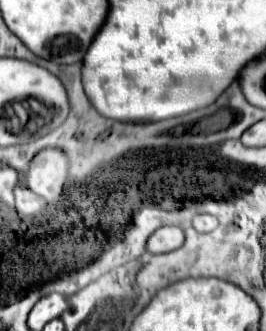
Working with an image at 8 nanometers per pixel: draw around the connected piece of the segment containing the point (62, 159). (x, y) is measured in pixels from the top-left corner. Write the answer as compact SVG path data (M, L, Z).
M42 149L30 163L26 187L48 203L58 201L68 177L68 157L62 149Z

